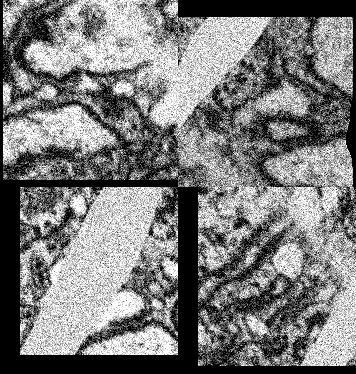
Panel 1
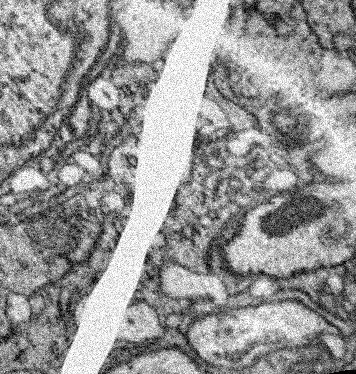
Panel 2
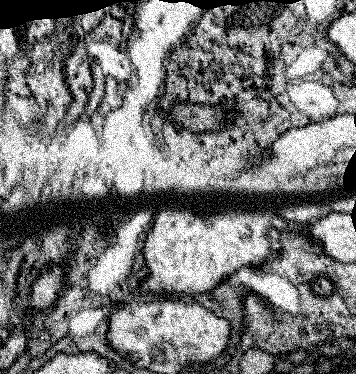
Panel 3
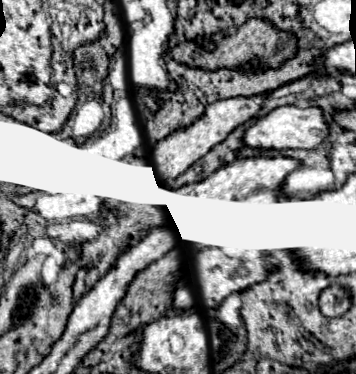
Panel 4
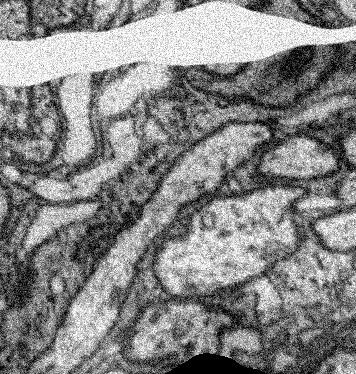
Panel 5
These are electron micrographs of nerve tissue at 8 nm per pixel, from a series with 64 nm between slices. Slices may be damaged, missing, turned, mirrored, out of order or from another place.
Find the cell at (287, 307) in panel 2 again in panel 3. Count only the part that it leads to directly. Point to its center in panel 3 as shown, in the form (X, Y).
(163, 337)

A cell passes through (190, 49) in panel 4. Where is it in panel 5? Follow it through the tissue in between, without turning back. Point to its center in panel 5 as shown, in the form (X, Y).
(265, 76)

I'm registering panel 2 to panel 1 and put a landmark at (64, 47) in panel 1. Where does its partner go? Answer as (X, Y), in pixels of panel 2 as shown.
(282, 240)

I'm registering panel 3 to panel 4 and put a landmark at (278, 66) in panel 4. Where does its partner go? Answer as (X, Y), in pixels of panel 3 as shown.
(260, 146)

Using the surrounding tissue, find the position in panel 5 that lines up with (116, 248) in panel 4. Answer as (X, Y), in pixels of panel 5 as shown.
(117, 228)

